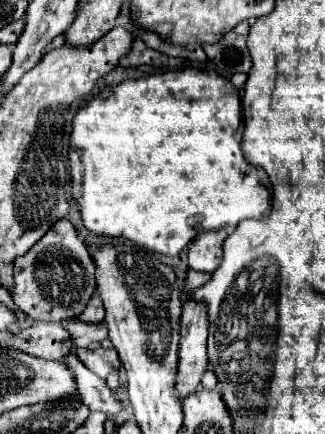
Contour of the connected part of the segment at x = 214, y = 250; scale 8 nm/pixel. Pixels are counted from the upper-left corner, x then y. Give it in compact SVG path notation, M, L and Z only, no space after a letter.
M225 229L199 233L189 245L189 267L213 273L223 259L223 241L227 235L229 233Z

